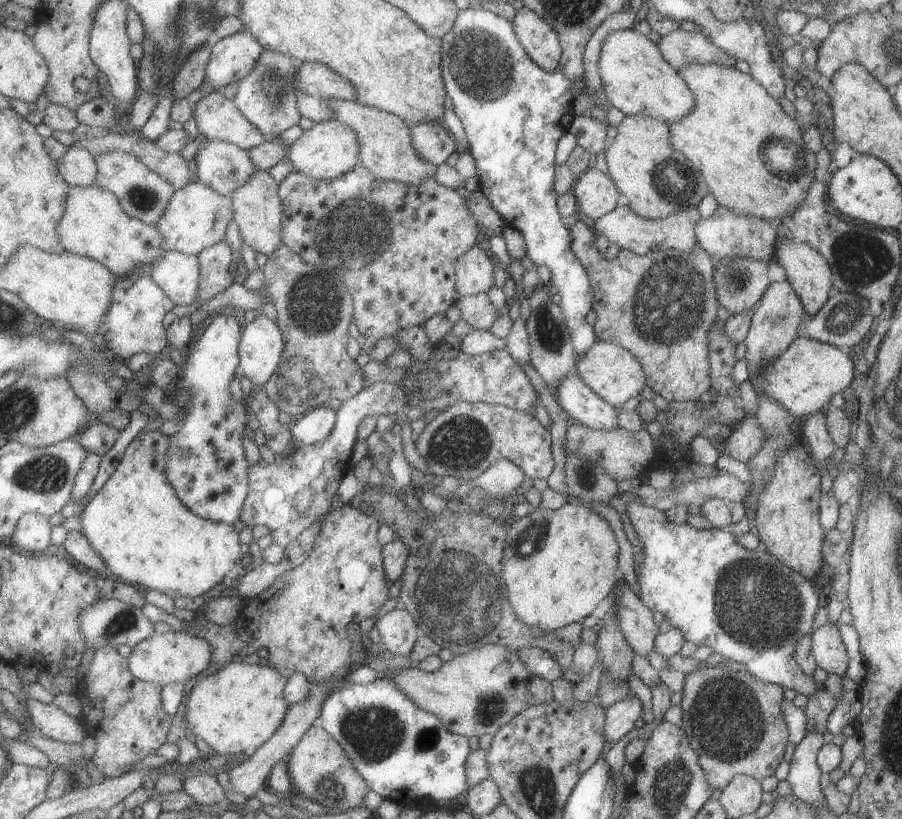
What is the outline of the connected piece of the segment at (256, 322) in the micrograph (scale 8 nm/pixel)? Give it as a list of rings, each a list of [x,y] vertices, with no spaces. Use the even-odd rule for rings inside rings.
[[[259,314],[244,327],[239,344],[239,373],[262,387],[274,374],[282,353],[284,338],[280,327],[265,314]]]

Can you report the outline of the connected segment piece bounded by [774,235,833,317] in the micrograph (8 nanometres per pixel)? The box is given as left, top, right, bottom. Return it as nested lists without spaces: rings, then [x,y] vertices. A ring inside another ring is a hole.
[[[792,235],[777,240],[774,254],[778,257],[778,264],[784,268],[788,282],[802,301],[807,316],[814,316],[833,292],[832,271],[828,261],[808,242],[795,242]]]

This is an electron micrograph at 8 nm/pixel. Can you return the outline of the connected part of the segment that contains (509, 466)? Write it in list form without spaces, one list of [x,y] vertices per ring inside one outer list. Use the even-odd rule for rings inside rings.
[[[498,460],[474,482],[476,487],[485,490],[496,502],[499,498],[518,492],[525,478],[525,472],[516,464],[510,460]]]

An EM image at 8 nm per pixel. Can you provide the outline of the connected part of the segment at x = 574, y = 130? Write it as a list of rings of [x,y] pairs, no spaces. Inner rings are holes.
[[[590,114],[574,115],[569,132],[576,136],[580,145],[592,157],[595,157],[606,148],[608,124],[600,122]]]

